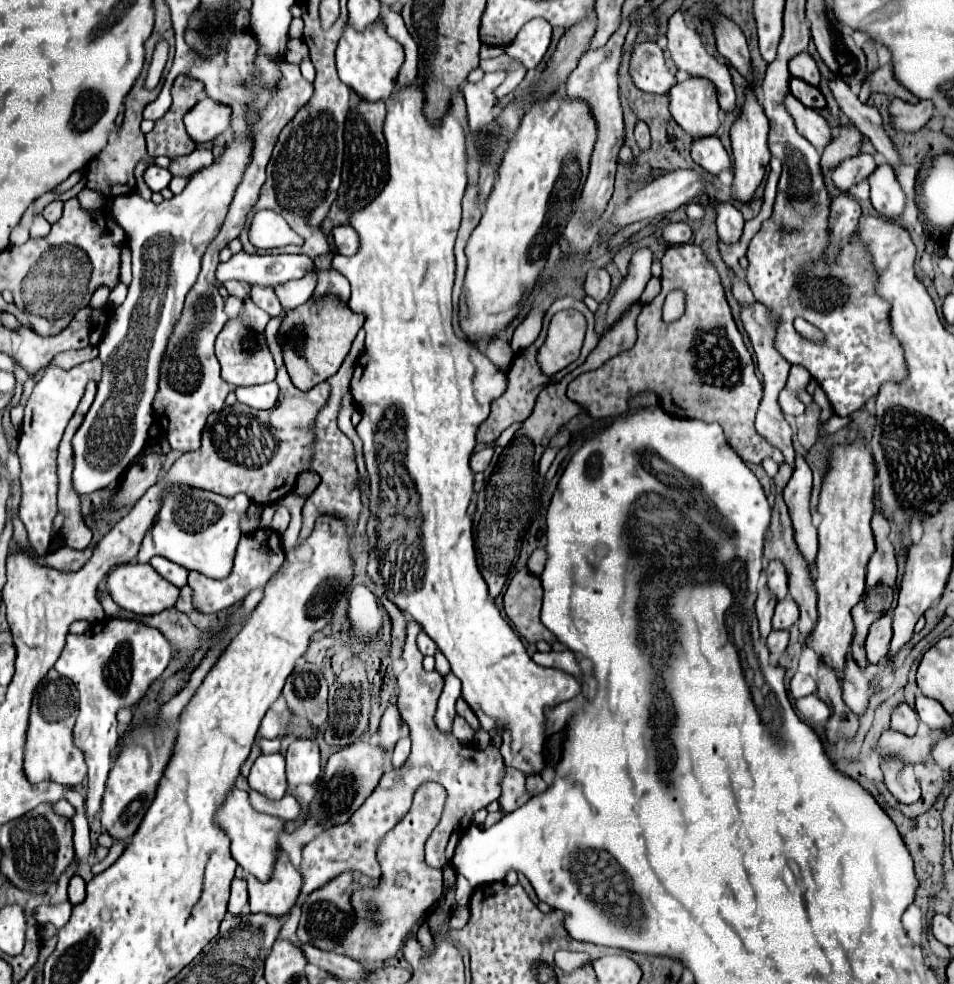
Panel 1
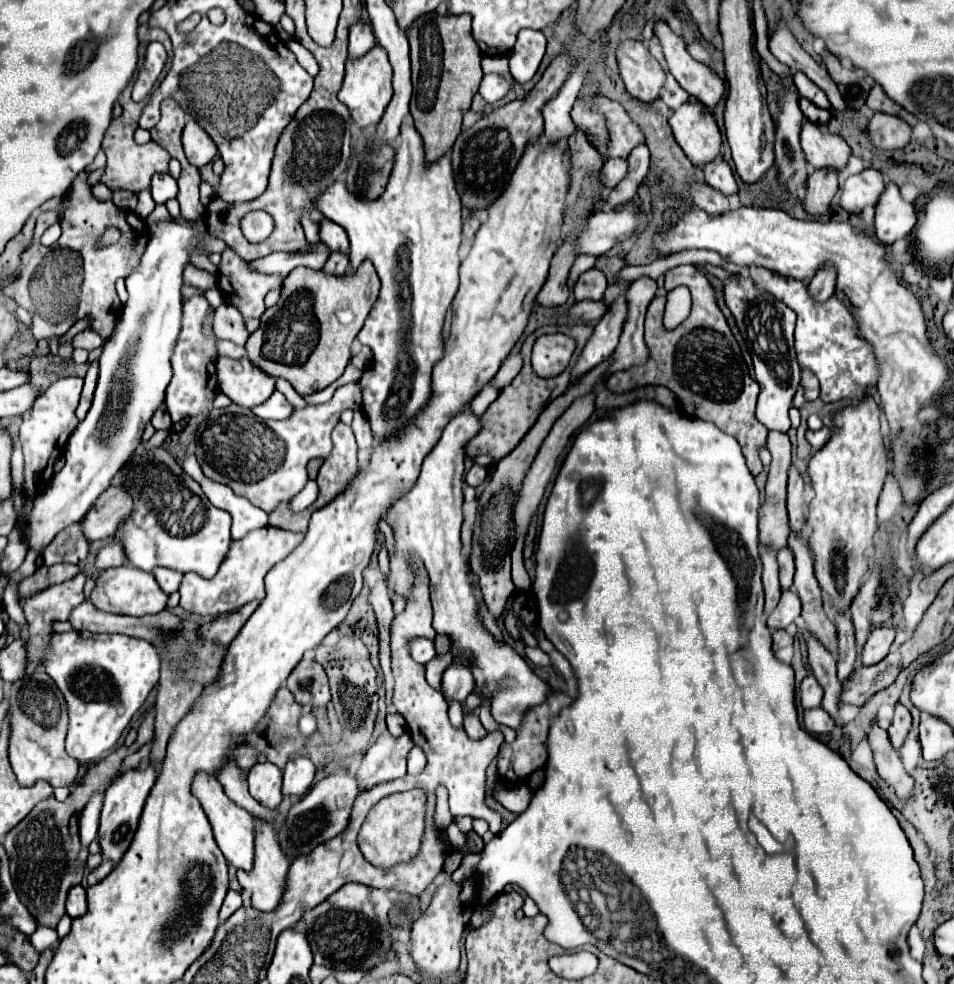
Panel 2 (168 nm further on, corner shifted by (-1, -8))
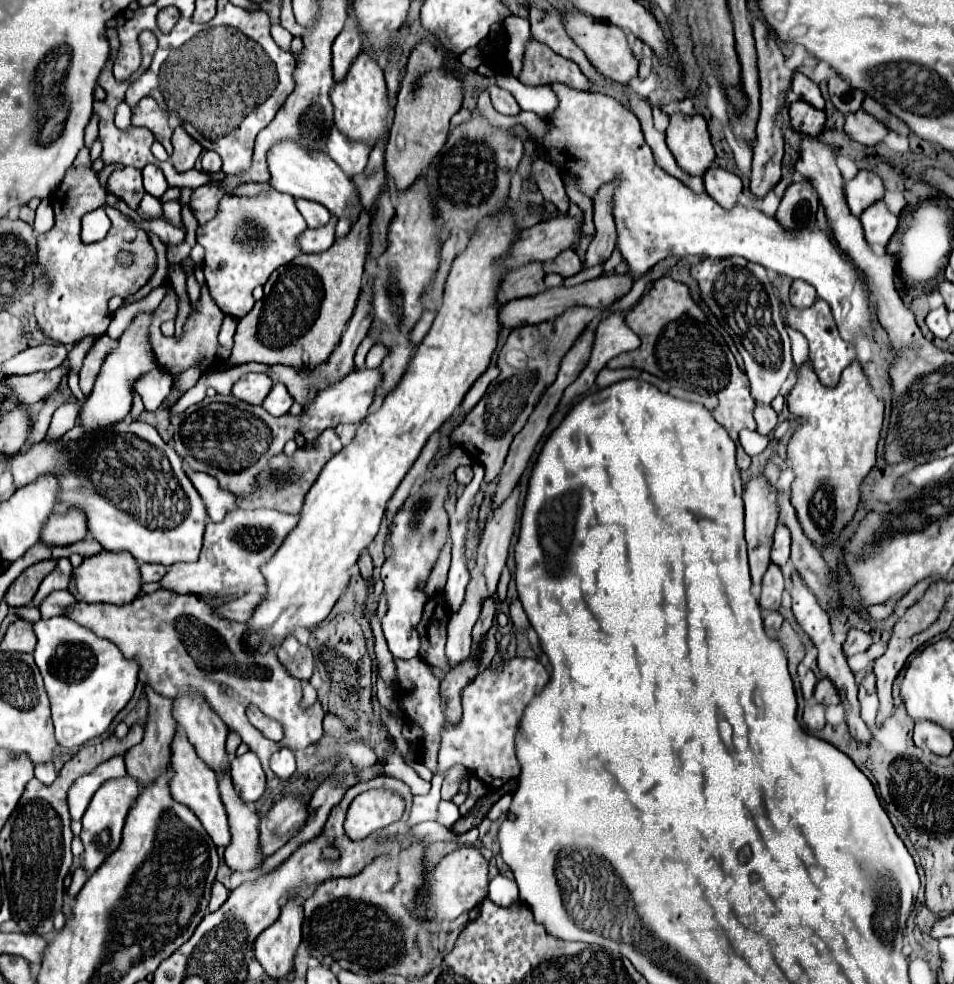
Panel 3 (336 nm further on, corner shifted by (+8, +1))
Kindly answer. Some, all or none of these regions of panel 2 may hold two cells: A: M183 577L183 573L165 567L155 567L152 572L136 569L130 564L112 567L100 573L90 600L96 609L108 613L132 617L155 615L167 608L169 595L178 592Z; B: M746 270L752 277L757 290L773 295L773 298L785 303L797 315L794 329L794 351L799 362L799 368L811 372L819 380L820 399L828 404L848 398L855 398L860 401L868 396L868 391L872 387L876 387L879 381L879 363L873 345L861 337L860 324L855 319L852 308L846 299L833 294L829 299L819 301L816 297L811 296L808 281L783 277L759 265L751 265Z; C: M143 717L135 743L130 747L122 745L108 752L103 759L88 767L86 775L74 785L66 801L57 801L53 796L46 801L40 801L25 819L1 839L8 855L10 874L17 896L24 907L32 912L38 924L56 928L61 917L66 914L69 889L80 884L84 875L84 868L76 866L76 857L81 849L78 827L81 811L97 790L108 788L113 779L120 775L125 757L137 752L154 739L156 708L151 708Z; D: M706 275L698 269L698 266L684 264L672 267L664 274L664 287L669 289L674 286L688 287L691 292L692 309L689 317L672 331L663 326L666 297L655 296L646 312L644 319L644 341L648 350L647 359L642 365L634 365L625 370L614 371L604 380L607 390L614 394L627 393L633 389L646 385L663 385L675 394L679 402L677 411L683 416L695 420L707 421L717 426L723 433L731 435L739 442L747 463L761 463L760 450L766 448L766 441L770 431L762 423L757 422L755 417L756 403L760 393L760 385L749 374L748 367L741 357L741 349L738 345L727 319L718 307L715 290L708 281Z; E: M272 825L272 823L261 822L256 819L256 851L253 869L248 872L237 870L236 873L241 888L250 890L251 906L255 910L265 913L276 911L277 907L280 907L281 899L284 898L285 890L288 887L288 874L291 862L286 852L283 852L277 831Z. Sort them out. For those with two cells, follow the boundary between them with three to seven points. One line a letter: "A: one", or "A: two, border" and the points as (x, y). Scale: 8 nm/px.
A: two, border (152, 571), (156, 582), (168, 595)
B: one
C: one
D: one
E: one

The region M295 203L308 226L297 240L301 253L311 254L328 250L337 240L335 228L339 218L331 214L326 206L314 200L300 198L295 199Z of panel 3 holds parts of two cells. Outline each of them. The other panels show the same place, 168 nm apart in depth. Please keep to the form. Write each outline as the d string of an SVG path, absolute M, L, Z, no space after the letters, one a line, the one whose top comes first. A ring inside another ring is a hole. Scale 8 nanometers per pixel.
M302 198L295 199L295 203L300 214L304 217L308 229L325 226L330 221L331 212L323 204Z
M331 214L330 221L325 226L305 230L297 240L301 253L311 254L328 250L337 240L335 228L338 219L336 215Z

